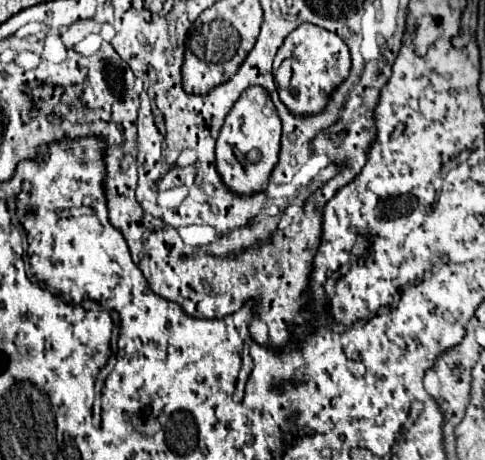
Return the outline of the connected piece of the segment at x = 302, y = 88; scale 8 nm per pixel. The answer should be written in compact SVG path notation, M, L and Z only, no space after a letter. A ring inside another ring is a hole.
M304 23L302 27L294 29L286 37L284 45L278 49L274 67L280 67L280 63L284 59L292 61L292 81L290 81L290 89L280 91L278 95L280 95L282 103L288 107L288 111L296 117L322 113L326 109L326 105L330 103L332 93L350 75L350 67L352 67L348 45L336 33L330 33L330 31L310 25L310 23Z

